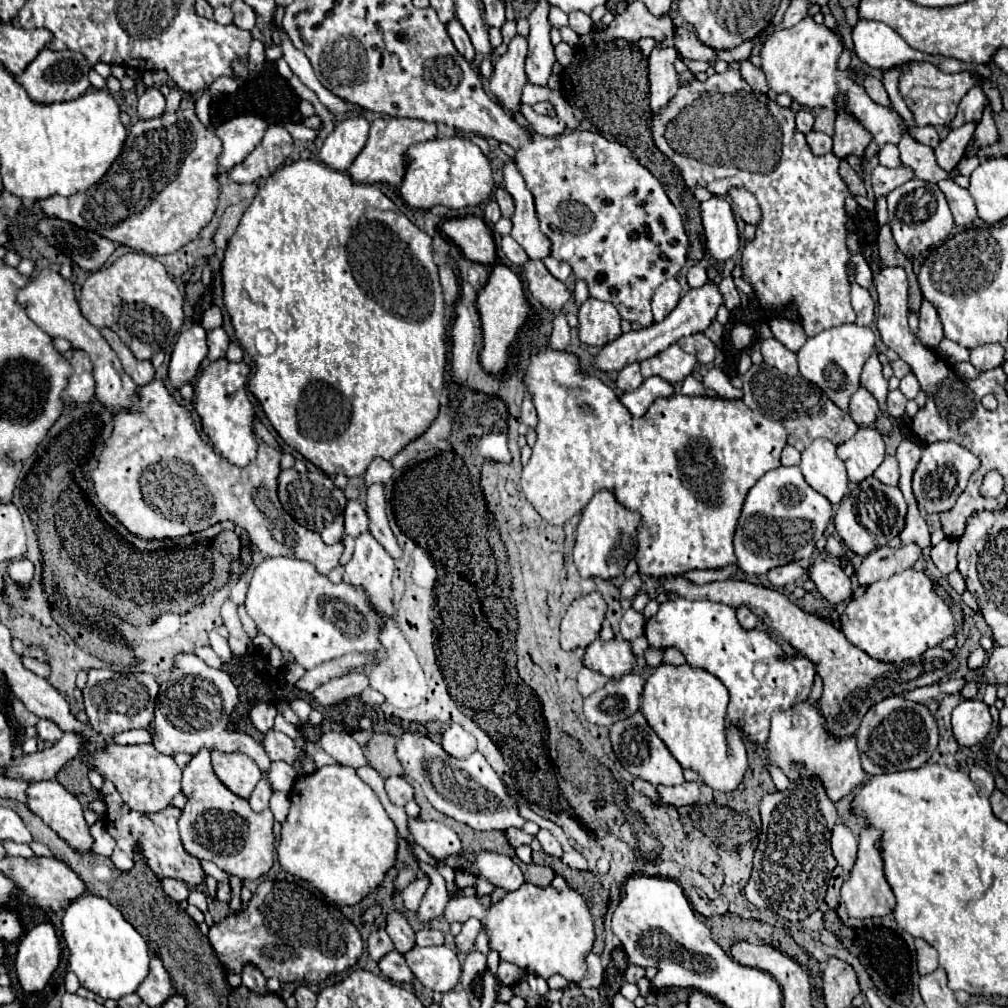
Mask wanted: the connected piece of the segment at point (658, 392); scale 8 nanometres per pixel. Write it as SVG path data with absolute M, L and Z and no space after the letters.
M657 376L647 378L637 390L623 394L619 400L621 404L635 416L643 416L647 412L647 408L657 400L657 398L669 398L673 394L673 386Z

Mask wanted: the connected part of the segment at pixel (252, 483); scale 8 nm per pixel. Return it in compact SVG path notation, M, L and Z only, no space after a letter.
M159 380L149 382L139 390L141 406L139 414L129 414L125 410L117 412L113 418L113 436L105 444L101 452L101 460L97 470L89 472L89 478L93 480L95 494L99 502L121 522L125 528L141 538L175 538L185 536L189 532L203 530L215 522L231 520L239 528L245 528L249 534L249 540L253 546L257 546L267 556L285 556L285 558L297 558L311 562L317 572L329 574L343 554L343 542L337 542L333 546L327 546L317 532L311 532L303 526L299 526L281 506L277 498L277 476L281 472L279 460L281 452L267 446L263 440L259 442L257 458L245 466L237 468L229 464L223 456L217 456L211 448L211 444L203 442L191 414L173 400L173 396L167 392L165 384Z

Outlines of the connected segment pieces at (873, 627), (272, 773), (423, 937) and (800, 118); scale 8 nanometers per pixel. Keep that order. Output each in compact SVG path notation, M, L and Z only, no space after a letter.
M907 568L887 580L879 580L851 602L853 610L843 612L841 630L851 644L881 662L905 662L919 658L925 650L939 646L955 634L957 620L947 602L937 596L925 572Z
M277 760L277 762L271 762L271 766L269 766L267 772L263 772L263 778L269 780L269 786L273 790L289 792L291 786L293 786L293 782L295 782L295 778L297 778L297 772L293 770L291 764L285 764L285 762Z
M423 928L417 932L417 946L439 946L443 944L443 934L439 930Z
M807 110L797 112L795 124L797 124L797 130L799 130L799 132L809 134L809 132L811 132L811 128L813 128L813 122L815 122L815 118L813 118L813 114L811 114L811 112L807 112Z

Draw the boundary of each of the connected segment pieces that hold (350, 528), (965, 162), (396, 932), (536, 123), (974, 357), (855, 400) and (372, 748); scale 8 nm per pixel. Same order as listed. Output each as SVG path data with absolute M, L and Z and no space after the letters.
M349 500L345 508L345 534L351 538L357 538L361 532L367 532L367 530L369 530L369 518L365 508L359 502Z
M964 156L956 168L959 170L959 173L964 176L970 176L972 171L981 163L983 160L980 160L977 156Z
M393 912L389 914L387 918L387 934L391 936L391 940L395 942L395 950L405 954L409 952L409 948L415 948L415 932L413 928L409 926L407 918L401 916L399 912Z
M521 104L519 110L521 110L521 114L527 122L533 126L533 130L539 132L539 134L543 134L543 136L559 136L559 134L563 134L565 128L567 128L561 118L557 118L557 116L555 116L555 118L539 116L539 114L535 114L533 108L527 106L527 104Z
M983 344L981 348L971 348L971 356L969 356L969 362L979 370L979 372L985 372L985 370L993 370L997 366L1003 364L1003 346L1001 344Z
M863 386L851 396L851 418L855 420L857 426L871 426L877 418L879 412L879 404L875 400L875 396L865 390Z
M373 732L363 752L365 752L369 766L373 766L383 778L405 776L401 762L395 756L395 738L391 734Z

